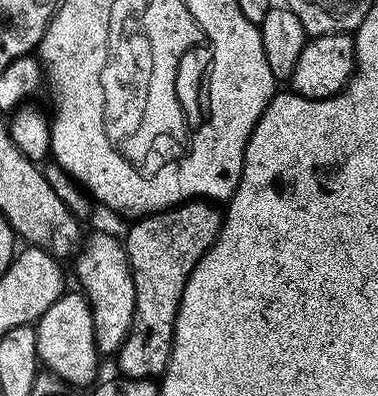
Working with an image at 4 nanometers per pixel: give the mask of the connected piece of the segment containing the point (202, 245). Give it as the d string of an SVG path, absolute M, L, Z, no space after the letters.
M190 199L186 203L179 203L177 207L169 207L166 211L154 211L150 215L137 218L136 223L128 231L128 236L123 236L122 242L124 245L125 253L128 255L129 265L132 267L134 279L134 293L136 294L136 308L134 309L133 323L129 327L128 336L126 336L124 343L118 352L118 359L120 359L121 376L130 379L148 379L155 380L157 377L163 376L165 369L168 368L168 362L172 356L172 338L174 337L174 329L176 328L176 314L180 308L182 301L182 293L186 289L186 283L190 277L190 273L198 265L198 261L205 255L210 248L216 244L216 238L222 226L222 211L215 202L205 201L203 199Z

